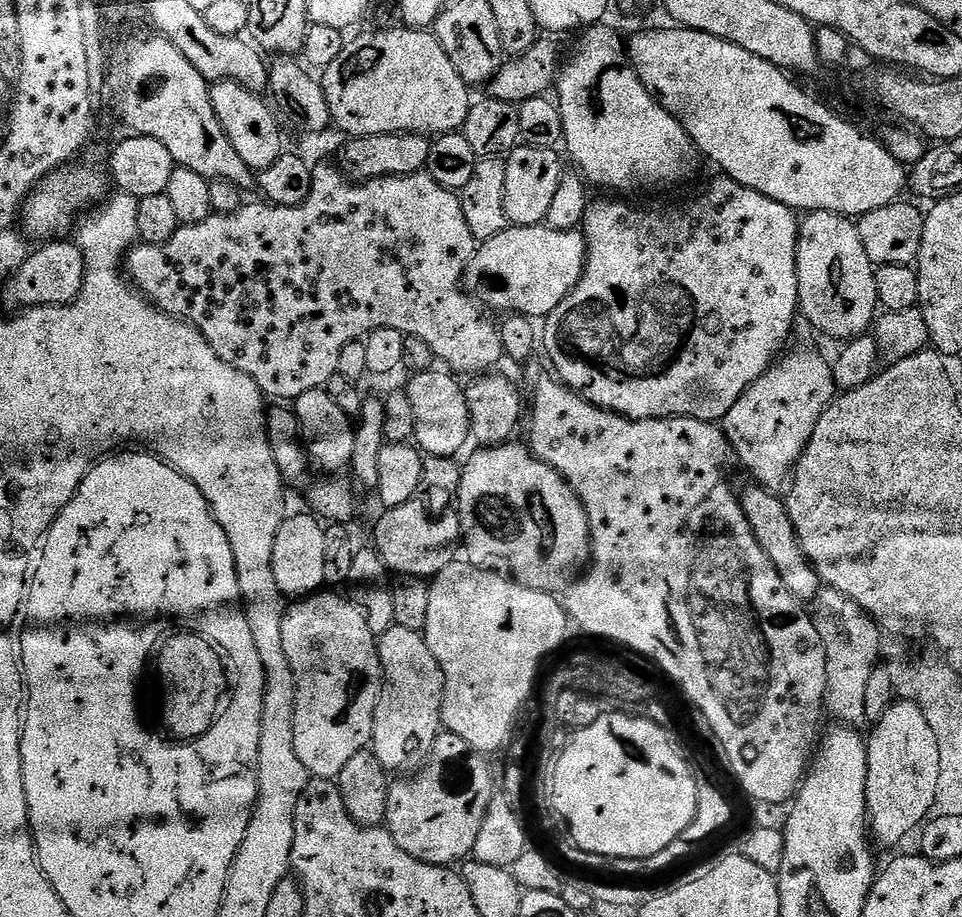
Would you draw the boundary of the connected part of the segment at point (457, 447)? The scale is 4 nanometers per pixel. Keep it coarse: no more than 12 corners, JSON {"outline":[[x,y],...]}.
{"outline":[[451,371],[406,385],[424,456],[455,457],[472,434]]}

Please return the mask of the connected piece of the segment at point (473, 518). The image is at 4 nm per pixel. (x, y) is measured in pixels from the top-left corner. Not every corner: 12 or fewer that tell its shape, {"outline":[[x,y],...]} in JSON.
{"outline":[[517,442],[460,474],[462,544],[559,593],[592,555],[582,502]]}

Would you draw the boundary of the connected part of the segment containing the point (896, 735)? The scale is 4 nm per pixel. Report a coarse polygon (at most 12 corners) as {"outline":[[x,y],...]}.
{"outline":[[897,699],[867,733],[870,836],[892,848],[933,815],[938,741]]}

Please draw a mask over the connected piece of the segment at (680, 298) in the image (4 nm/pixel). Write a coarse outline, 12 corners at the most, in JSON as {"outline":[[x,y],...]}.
{"outline":[[589,203],[543,321],[627,420],[720,422],[798,320],[797,213]]}

